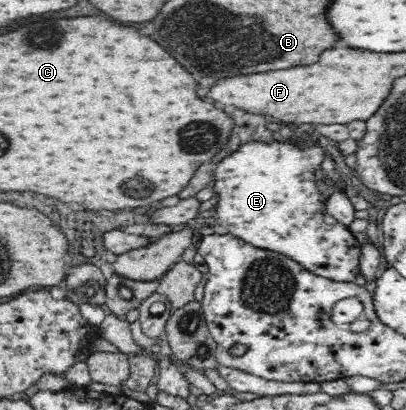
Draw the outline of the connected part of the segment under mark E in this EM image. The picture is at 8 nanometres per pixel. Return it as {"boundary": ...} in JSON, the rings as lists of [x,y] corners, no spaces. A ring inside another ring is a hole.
{"boundary":[[[276,135],[272,143],[248,141],[238,151],[222,158],[215,169],[214,192],[218,194],[217,224],[254,247],[275,251],[300,264],[314,275],[336,282],[354,282],[359,271],[360,242],[344,224],[336,221],[326,209],[316,187],[314,170],[325,160],[324,149],[315,138],[284,140]]]}

